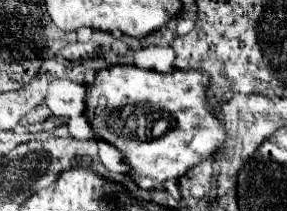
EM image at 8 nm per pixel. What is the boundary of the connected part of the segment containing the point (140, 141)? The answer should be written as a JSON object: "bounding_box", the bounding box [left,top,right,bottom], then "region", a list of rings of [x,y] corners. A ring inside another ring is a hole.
{"bounding_box":[86,66,228,190],"region":[[[110,66],[96,74],[94,84],[88,86],[88,108],[86,116],[92,124],[92,130],[106,142],[114,144],[126,156],[126,164],[132,166],[132,178],[144,190],[162,188],[164,182],[182,178],[190,168],[198,166],[204,160],[210,160],[218,150],[224,148],[228,134],[220,122],[216,110],[208,106],[208,88],[210,78],[198,70],[172,70],[156,72],[144,70],[138,66]]]}

